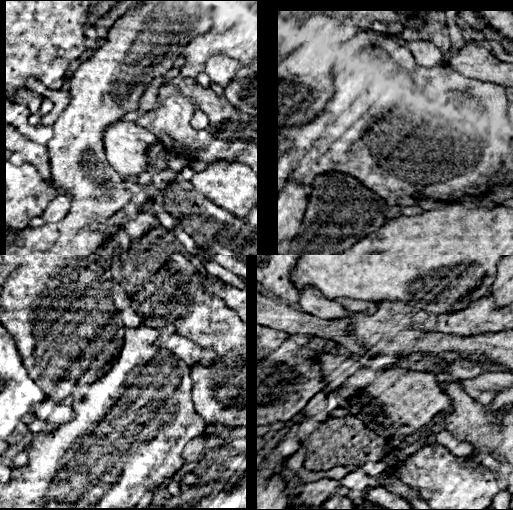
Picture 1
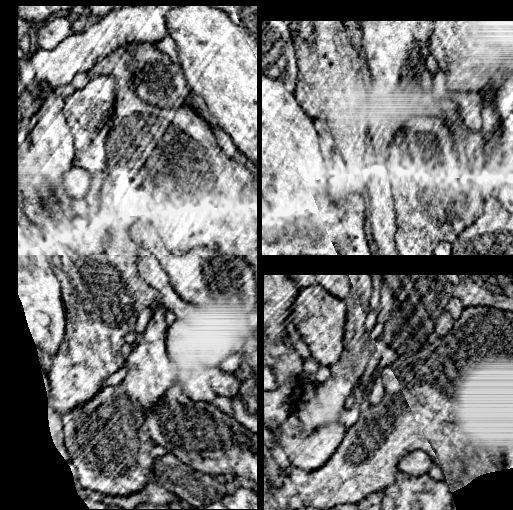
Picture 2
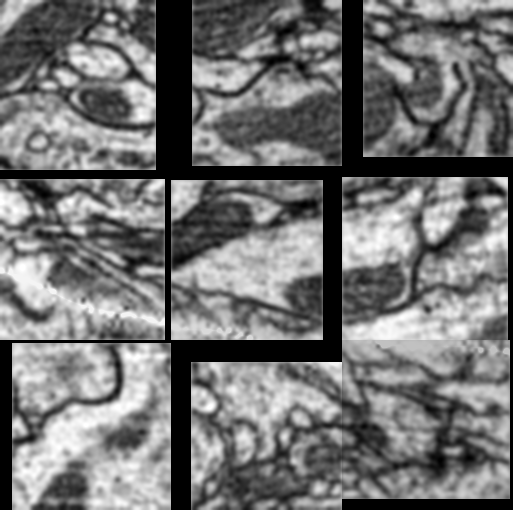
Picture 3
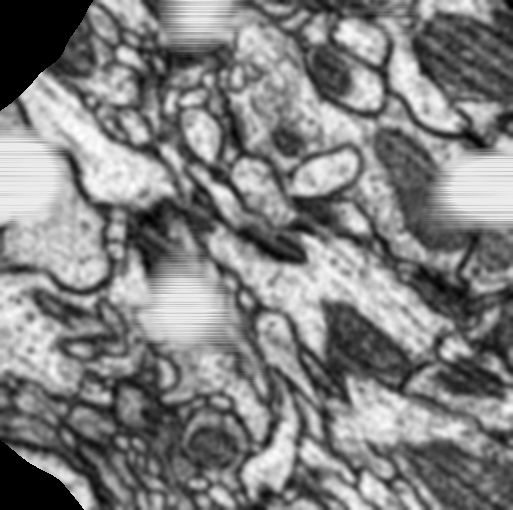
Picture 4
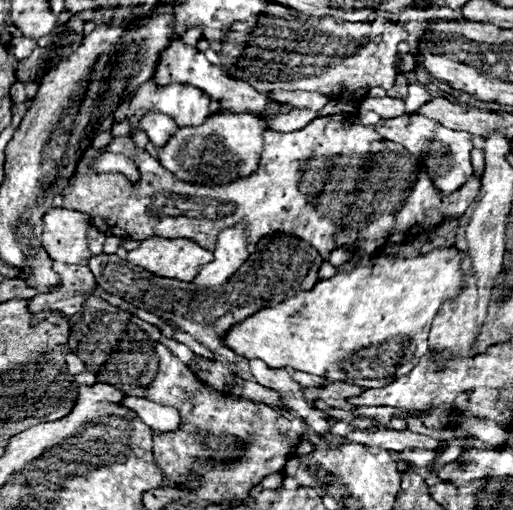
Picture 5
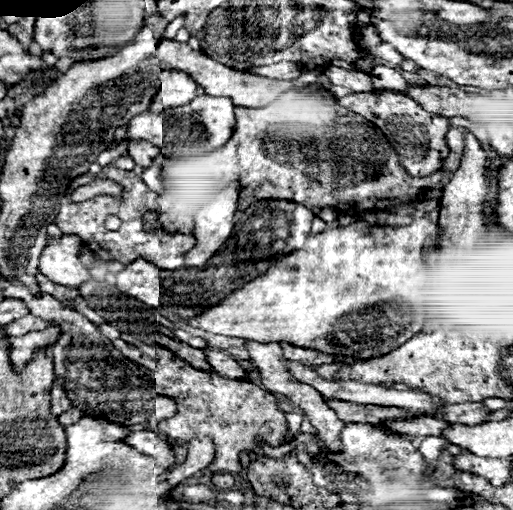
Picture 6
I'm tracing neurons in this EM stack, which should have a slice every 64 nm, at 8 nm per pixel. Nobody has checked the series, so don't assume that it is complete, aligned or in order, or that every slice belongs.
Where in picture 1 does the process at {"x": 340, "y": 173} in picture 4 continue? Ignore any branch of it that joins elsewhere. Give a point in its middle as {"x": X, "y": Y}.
{"x": 288, "y": 215}

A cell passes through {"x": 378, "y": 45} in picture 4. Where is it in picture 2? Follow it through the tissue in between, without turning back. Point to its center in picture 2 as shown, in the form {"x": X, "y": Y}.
{"x": 202, "y": 382}

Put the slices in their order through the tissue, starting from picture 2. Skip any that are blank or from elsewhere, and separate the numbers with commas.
2, 1, 5, 6, 3, 4

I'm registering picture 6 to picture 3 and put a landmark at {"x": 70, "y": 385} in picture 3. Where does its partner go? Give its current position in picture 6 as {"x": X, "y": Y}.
{"x": 21, "y": 464}

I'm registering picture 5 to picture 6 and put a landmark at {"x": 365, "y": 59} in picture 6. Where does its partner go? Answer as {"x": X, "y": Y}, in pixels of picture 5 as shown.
{"x": 400, "y": 84}

